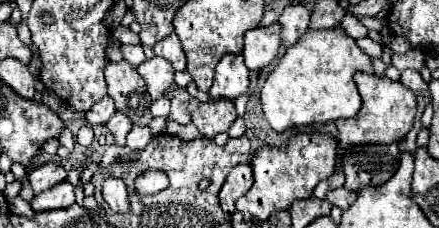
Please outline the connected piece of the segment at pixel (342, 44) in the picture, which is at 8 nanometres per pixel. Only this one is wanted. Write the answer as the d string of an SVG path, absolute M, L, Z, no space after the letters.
M341 26L331 32L309 30L307 34L303 34L303 40L299 40L299 44L287 48L281 62L267 76L265 86L261 90L261 106L263 106L265 118L269 120L273 130L283 132L291 126L307 126L307 124L315 124L315 122L335 122L339 118L355 116L355 112L361 108L361 96L353 82L353 74L357 70L367 70L367 68L373 68L371 58L357 46L357 42L351 36L345 34L345 30Z

